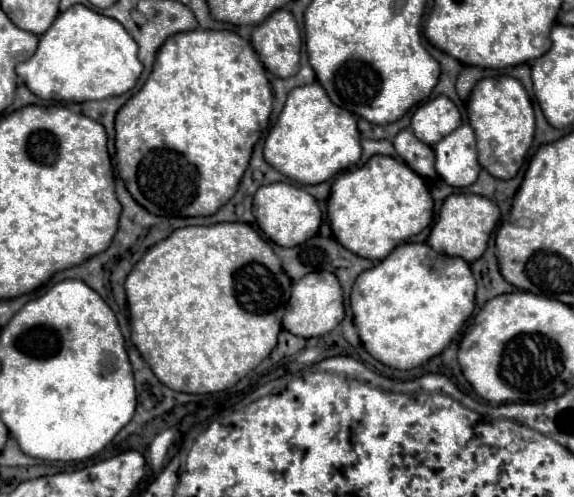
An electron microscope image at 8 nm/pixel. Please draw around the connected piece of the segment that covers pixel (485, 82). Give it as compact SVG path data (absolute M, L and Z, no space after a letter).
M497 76L483 78L475 84L467 106L469 124L475 130L479 164L495 178L509 180L519 172L533 144L535 116L531 100L517 78Z

